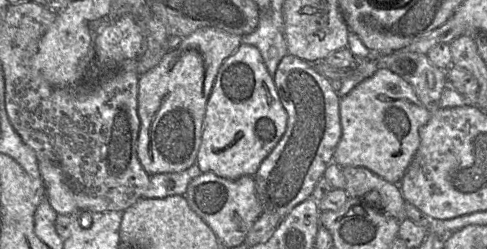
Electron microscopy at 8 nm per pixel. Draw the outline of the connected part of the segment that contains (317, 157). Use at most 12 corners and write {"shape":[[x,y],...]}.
{"shape":[[289,53],[273,80],[287,127],[253,177],[284,219],[333,163],[340,97]]}

